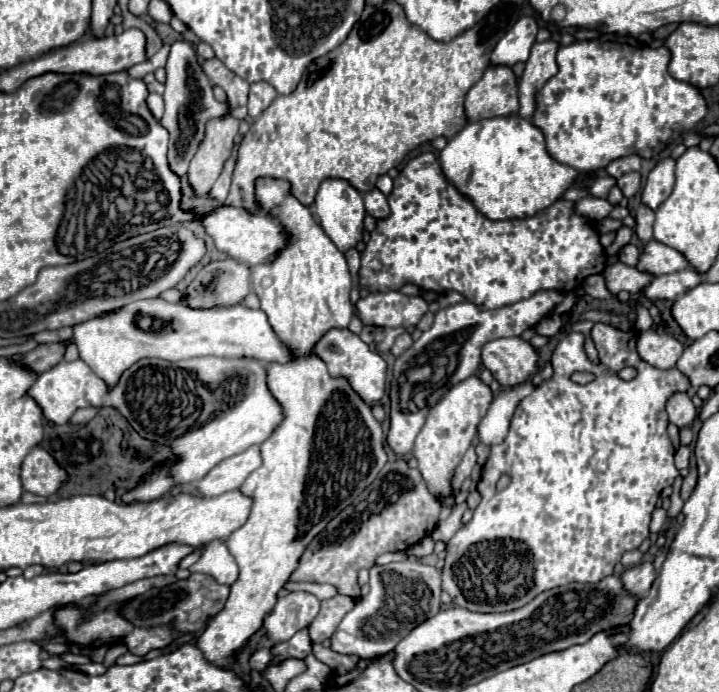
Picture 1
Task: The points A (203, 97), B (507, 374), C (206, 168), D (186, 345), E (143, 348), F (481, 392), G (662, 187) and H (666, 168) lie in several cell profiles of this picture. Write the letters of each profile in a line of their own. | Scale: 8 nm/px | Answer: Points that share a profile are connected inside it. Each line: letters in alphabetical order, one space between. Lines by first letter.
A
B
C
D E
F
G H

